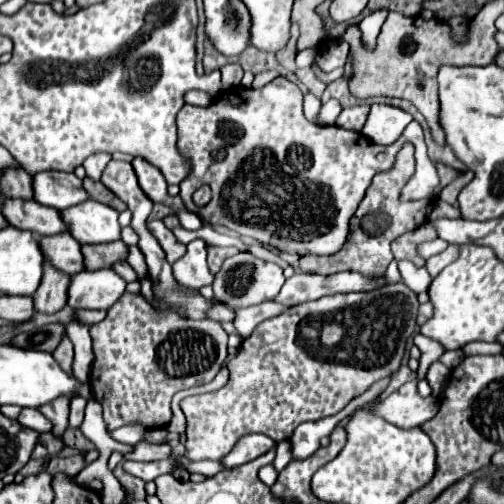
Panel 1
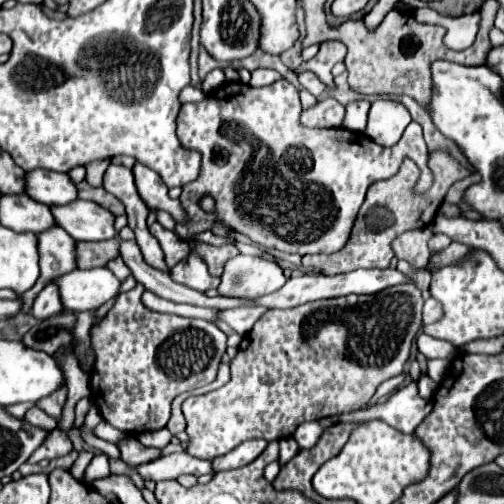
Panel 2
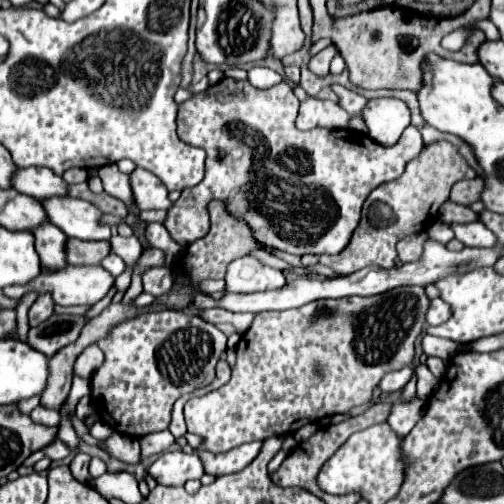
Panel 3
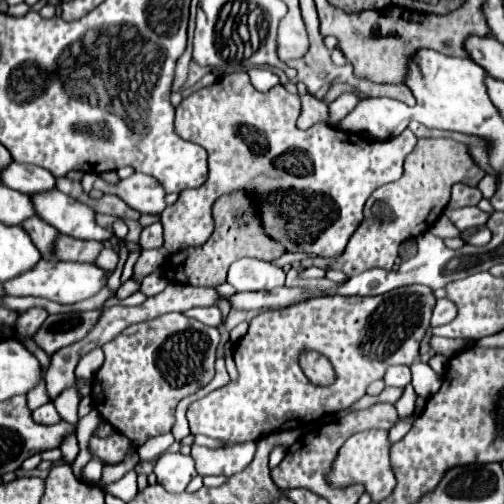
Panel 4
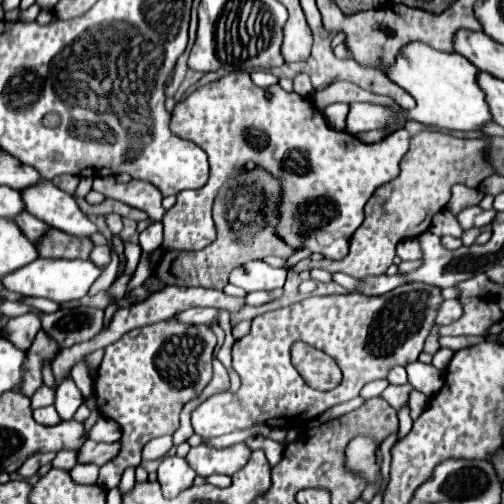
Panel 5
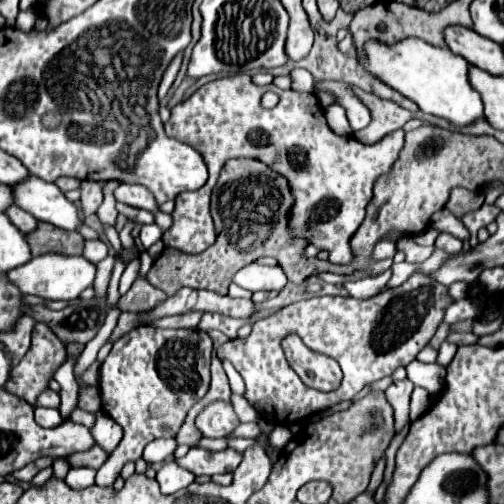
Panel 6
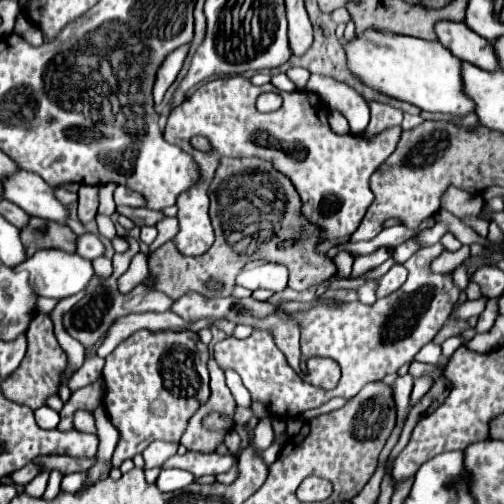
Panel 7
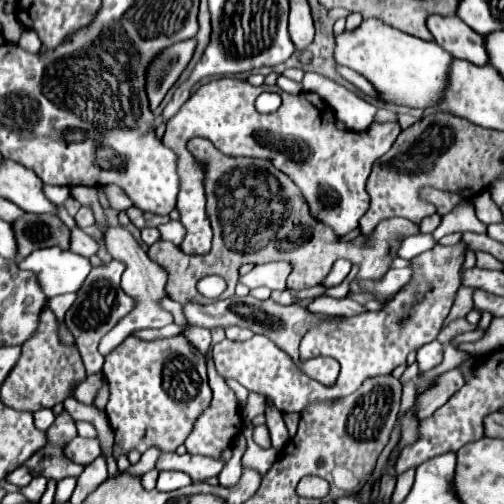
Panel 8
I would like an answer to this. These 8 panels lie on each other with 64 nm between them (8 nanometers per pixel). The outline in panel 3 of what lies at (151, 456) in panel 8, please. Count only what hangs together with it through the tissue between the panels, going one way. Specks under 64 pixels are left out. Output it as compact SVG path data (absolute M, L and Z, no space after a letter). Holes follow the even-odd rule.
M162 430L162 432L152 432L146 436L140 436L140 446L142 446L142 454L144 458L160 454L164 450L170 448L170 444L174 444L174 436L170 434L170 430Z

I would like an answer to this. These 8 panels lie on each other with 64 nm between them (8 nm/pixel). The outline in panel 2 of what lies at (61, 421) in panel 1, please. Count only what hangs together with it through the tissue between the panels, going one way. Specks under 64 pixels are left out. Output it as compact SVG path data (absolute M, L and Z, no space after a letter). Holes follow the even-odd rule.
M60 388L58 392L54 392L52 396L40 400L36 406L40 410L44 410L48 416L52 416L54 420L62 420L62 410L64 410L64 404L66 404L66 388Z

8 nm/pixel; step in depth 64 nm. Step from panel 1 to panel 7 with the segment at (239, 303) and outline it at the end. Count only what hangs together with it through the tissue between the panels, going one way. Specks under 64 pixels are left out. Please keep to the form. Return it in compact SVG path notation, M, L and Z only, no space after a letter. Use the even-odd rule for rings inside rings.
M264 264L256 268L246 268L236 276L236 284L248 288L248 290L258 290L266 288L272 292L282 292L288 282L288 270L280 264Z

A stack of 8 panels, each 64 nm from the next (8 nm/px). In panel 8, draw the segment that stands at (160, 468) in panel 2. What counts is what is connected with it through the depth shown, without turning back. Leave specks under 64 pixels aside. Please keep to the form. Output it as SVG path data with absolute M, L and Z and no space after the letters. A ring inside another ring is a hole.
M170 470L170 472L160 472L160 476L158 476L158 484L156 484L156 490L160 490L160 492L168 492L168 490L184 488L184 486L188 486L188 484L192 484L192 478L190 478L188 474Z

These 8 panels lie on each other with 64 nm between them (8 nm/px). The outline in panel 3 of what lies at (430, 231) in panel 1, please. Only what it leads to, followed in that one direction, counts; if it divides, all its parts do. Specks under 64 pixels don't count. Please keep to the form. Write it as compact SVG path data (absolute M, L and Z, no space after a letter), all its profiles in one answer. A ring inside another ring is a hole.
M422 232L404 236L404 238L396 244L396 248L398 248L398 258L400 258L402 262L416 262L416 260L420 260L422 250L424 250Z

